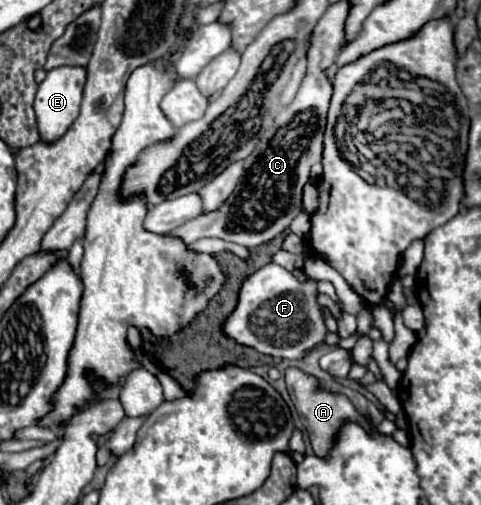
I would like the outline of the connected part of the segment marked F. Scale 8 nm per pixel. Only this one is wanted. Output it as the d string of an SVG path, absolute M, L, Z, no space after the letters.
M269 262L243 282L239 304L225 322L225 334L229 334L239 344L255 348L261 354L301 360L327 336L325 308L317 302L317 296L319 290L315 278L299 280L283 266Z

